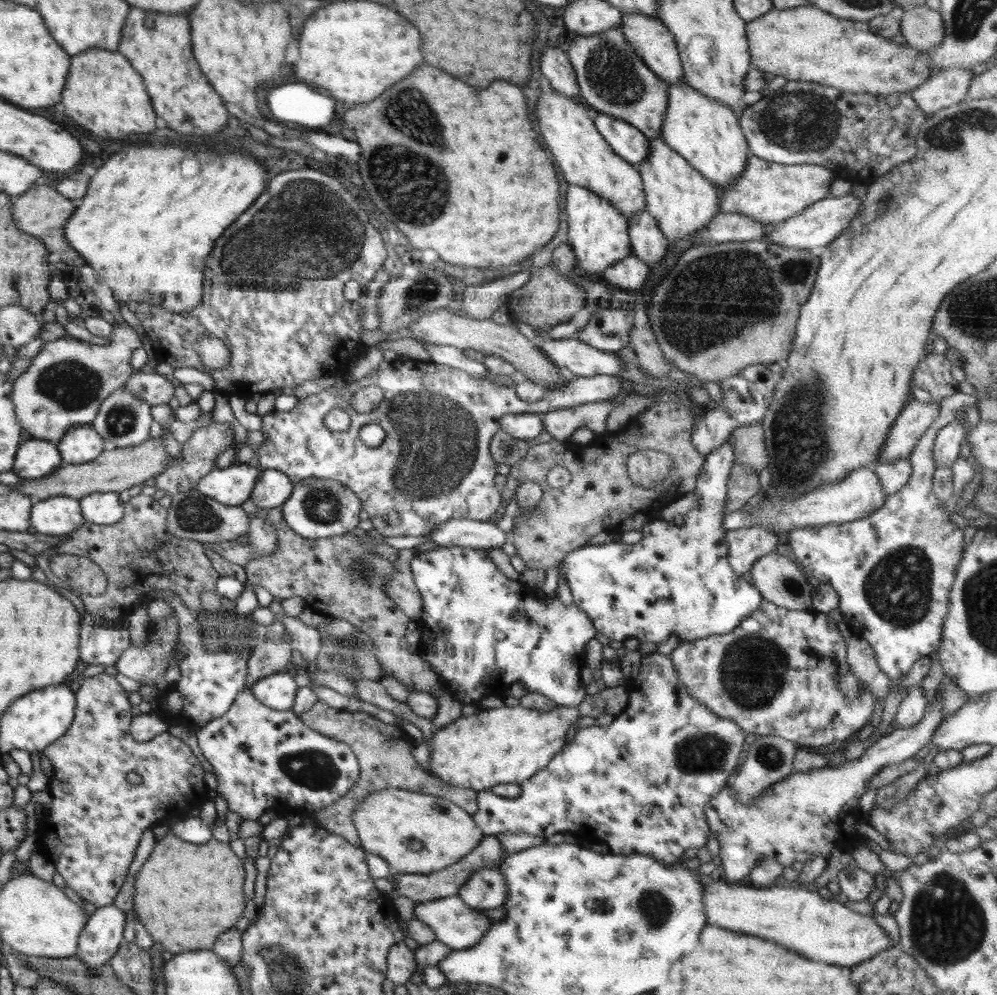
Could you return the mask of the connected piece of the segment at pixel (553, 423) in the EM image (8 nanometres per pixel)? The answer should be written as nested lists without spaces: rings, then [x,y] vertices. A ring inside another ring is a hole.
[[[608,400],[549,410],[542,414],[544,432],[561,441],[568,441],[572,433],[582,426],[595,434],[603,433],[607,430],[607,416],[616,405],[616,401]]]

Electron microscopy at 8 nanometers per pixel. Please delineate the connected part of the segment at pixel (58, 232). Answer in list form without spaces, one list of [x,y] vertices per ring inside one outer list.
[[[38,182],[36,186],[30,188],[25,194],[12,198],[13,210],[18,210],[18,216],[14,216],[17,225],[24,233],[29,233],[34,237],[41,238],[42,242],[50,250],[50,253],[60,253],[60,266],[70,264],[70,266],[81,267],[86,264],[85,258],[73,246],[68,245],[68,241],[64,239],[64,226],[68,224],[70,216],[76,212],[78,202],[70,200],[47,185]]]

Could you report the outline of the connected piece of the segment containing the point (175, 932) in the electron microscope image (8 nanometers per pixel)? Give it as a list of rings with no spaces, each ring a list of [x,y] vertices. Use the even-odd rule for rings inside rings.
[[[169,831],[162,840],[156,842],[150,856],[135,876],[133,909],[146,932],[152,936],[151,939],[173,955],[210,949],[222,932],[234,928],[242,918],[246,906],[242,892],[245,876],[243,861],[232,851],[228,842],[220,842],[212,837],[204,844],[188,843]]]

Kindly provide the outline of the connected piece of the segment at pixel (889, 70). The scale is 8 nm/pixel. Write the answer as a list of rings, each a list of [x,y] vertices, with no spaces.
[[[800,6],[796,8],[788,8],[786,10],[772,9],[770,12],[763,14],[746,23],[746,36],[749,42],[749,51],[751,54],[751,62],[761,71],[772,72],[776,76],[783,76],[788,81],[807,81],[814,83],[822,83],[823,85],[843,90],[844,92],[862,92],[874,95],[888,96],[894,92],[909,93],[911,90],[918,88],[918,85],[924,84],[926,79],[933,75],[933,66],[929,59],[924,58],[915,48],[908,46],[898,46],[891,38],[887,39],[879,37],[869,30],[869,21],[856,21],[852,19],[842,19],[831,15],[829,12],[820,10],[816,7]]]

